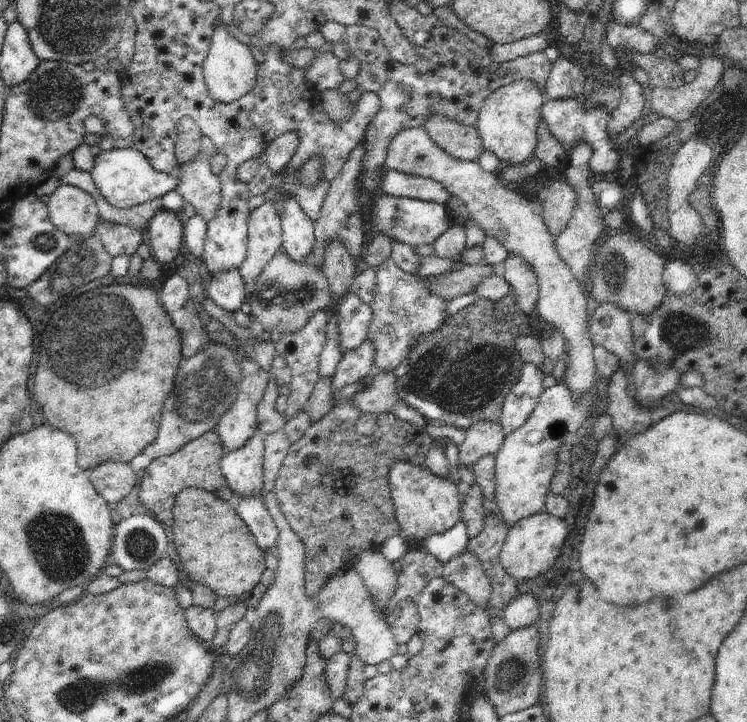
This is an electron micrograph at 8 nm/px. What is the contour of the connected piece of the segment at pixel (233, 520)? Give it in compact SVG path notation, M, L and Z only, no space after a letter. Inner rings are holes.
M186 487L179 492L173 506L173 526L169 534L178 550L187 582L209 586L218 597L237 597L251 591L264 572L265 552L238 516L233 502L225 501L202 487Z

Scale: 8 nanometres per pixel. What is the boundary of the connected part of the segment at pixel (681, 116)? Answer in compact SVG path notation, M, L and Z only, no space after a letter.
M698 57L701 62L697 76L692 83L685 83L675 89L656 87L650 91L652 112L682 123L696 112L703 100L720 82L728 63L722 58Z

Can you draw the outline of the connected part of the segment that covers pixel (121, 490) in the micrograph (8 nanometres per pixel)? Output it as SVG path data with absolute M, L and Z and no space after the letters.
M108 461L90 470L92 486L111 506L128 496L139 474L129 463Z

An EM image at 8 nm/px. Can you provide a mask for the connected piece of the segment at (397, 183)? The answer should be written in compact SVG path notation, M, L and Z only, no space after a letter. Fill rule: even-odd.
M385 171L382 174L380 193L428 202L434 201L441 205L447 205L453 197L441 182L400 171Z

